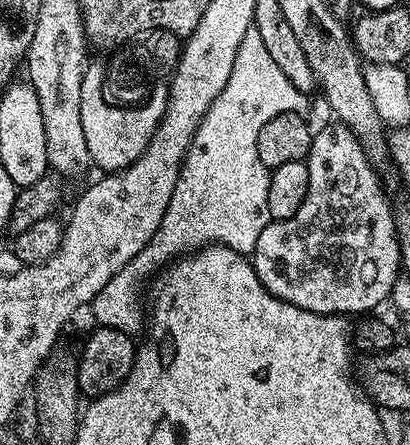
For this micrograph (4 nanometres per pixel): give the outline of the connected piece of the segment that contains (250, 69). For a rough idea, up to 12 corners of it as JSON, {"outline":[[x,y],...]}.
{"outline":[[256,30],[194,133],[144,254],[93,297],[139,336],[144,261],[251,256],[269,217],[258,133],[307,92]]}

